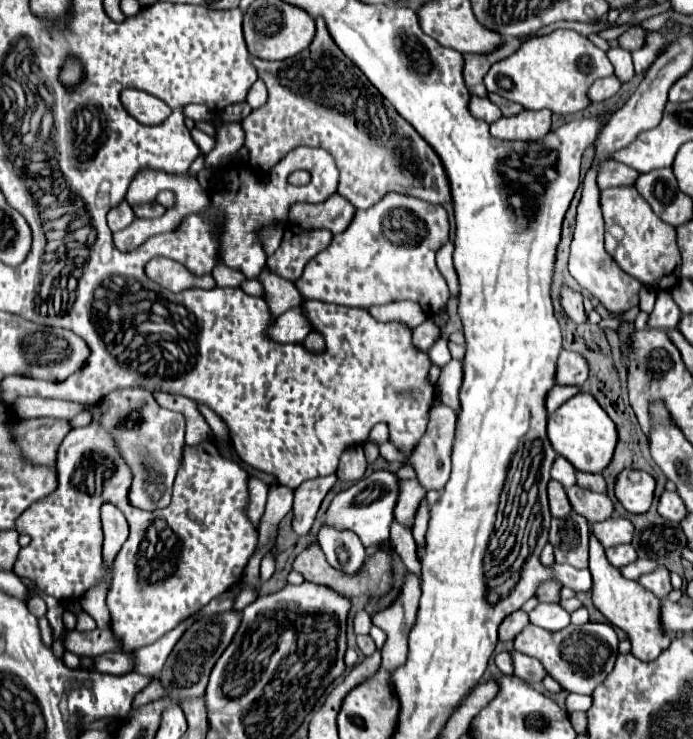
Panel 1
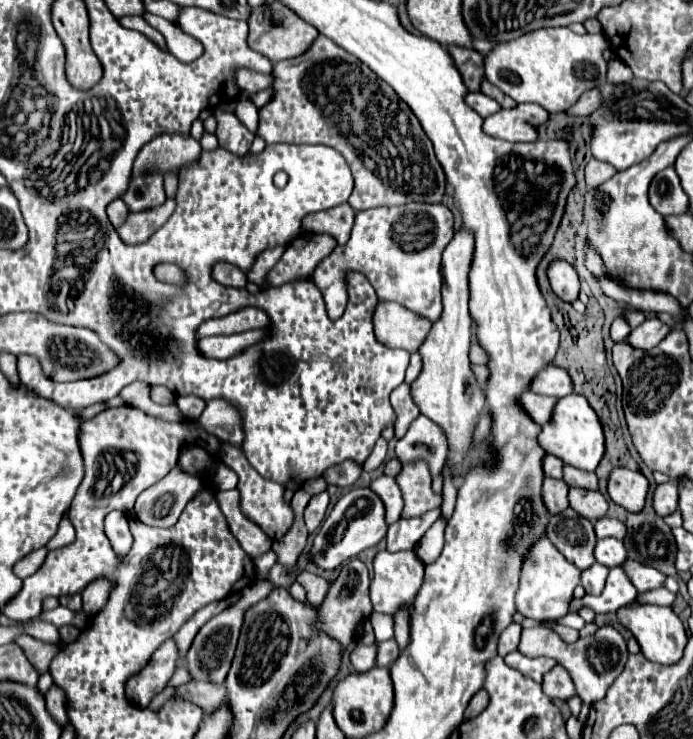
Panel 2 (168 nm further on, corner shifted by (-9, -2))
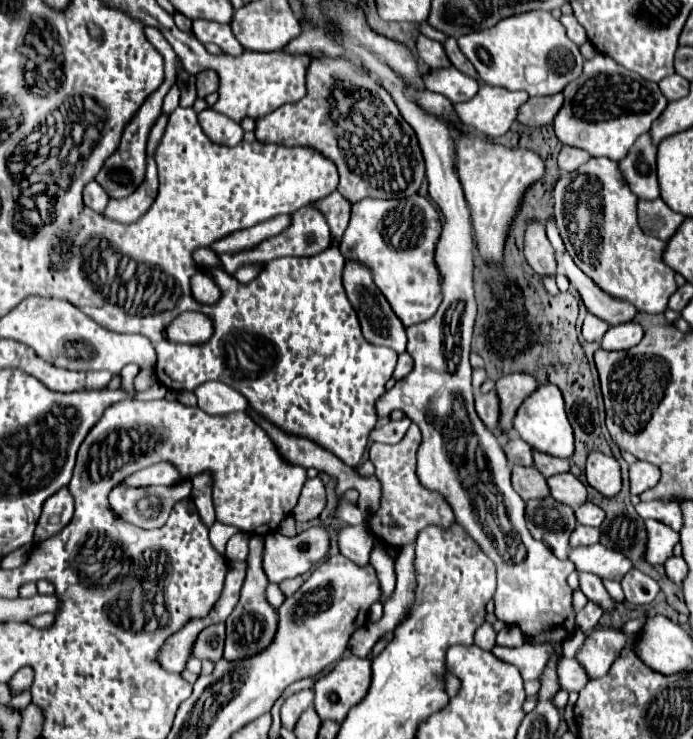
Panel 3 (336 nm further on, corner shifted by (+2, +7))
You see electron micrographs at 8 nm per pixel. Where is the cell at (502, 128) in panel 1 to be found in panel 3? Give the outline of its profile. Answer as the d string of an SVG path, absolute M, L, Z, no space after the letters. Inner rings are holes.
M481 84L471 100L453 104L453 108L465 126L483 132L485 136L503 136L515 122L517 110L527 98L527 92L511 92L501 86Z

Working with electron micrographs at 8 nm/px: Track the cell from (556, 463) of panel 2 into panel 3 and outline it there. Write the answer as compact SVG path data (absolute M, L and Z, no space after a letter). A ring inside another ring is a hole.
M515 430L509 432L509 438L507 438L507 442L503 444L503 452L505 452L505 456L507 456L507 460L509 460L511 464L533 466L533 458L531 458L533 448L531 448L527 442L523 442L523 440L515 434Z

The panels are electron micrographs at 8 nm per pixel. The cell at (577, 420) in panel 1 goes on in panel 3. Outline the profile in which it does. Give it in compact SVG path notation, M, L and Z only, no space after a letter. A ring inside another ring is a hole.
M553 384L539 386L537 392L533 392L531 396L525 398L525 402L521 404L521 408L515 414L513 428L533 450L541 450L541 452L553 454L557 458L573 456L573 448L575 448L573 446L573 430L571 430L571 424L565 414L563 396L561 396L559 388Z

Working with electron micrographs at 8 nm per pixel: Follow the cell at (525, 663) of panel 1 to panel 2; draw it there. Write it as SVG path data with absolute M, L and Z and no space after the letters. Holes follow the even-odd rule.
M554 665L548 673L544 673L542 677L542 689L550 699L568 699L572 695L576 695L574 683L568 675L568 671L560 665Z

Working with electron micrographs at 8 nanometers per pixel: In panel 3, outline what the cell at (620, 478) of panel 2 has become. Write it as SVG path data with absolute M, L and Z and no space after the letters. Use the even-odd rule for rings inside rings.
M591 452L587 456L587 482L603 496L615 496L621 490L621 470L613 456Z

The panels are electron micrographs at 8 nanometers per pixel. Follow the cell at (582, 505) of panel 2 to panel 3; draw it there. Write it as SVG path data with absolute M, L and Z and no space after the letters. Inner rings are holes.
M563 472L563 474L547 478L547 486L551 490L551 496L557 502L561 502L561 504L577 508L583 502L587 502L587 490L585 490L585 486L571 472Z

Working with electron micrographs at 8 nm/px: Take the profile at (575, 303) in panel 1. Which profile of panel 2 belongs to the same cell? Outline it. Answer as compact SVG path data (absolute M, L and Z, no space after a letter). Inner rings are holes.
M552 261L548 267L548 279L552 285L552 291L566 303L572 303L578 299L580 293L580 281L578 273L572 265L566 261Z

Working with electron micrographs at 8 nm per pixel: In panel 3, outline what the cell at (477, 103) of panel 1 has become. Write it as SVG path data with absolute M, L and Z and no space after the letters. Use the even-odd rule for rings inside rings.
M453 66L441 70L429 70L427 74L423 74L423 84L431 92L439 92L447 96L453 104L471 100L471 96L477 94L479 90L479 82L475 78L459 72Z

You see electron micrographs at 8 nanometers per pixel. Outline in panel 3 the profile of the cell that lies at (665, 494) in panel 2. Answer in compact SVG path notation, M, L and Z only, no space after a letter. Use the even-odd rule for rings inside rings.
M635 462L629 466L629 484L631 494L639 496L639 492L653 488L659 480L659 468L649 462Z

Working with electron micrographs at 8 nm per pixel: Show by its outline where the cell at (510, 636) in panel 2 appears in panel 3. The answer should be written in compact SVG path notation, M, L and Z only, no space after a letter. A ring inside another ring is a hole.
M481 624L473 636L473 644L483 648L483 650L491 650L495 646L495 630L491 628L491 624Z

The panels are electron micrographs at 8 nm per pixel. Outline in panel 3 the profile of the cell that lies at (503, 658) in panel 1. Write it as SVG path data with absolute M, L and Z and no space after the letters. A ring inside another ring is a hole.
M545 644L545 646L521 646L521 648L503 648L503 646L493 646L491 652L493 656L497 656L499 660L513 664L519 672L523 680L535 680L539 678L539 674L543 672L549 656L555 652L561 652L561 648L553 648L553 644Z

